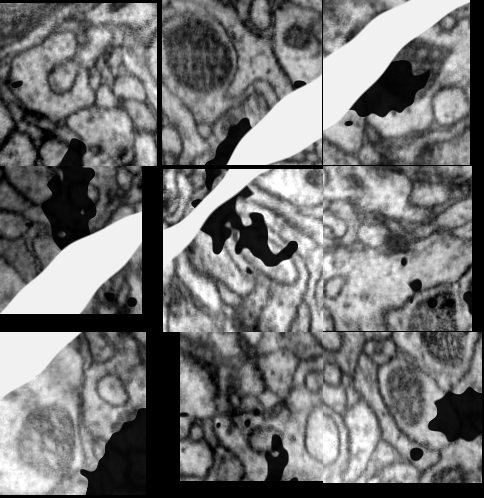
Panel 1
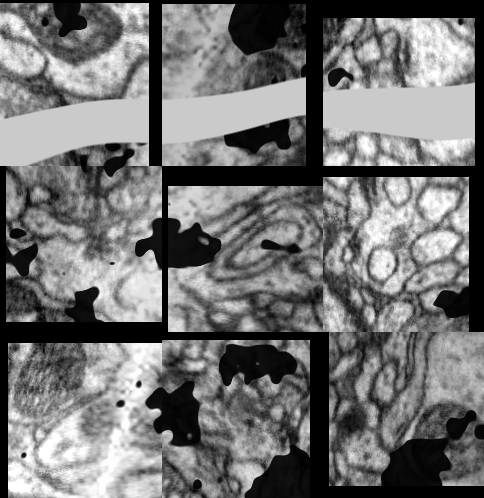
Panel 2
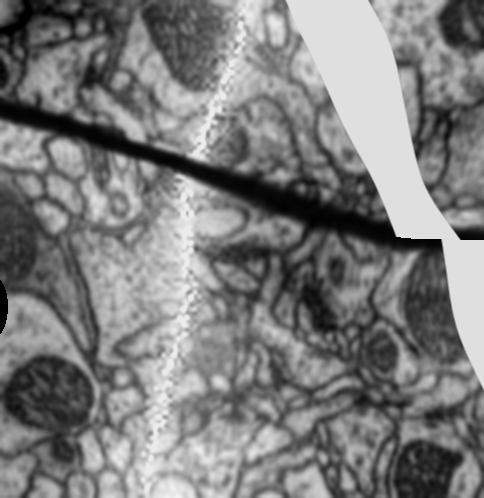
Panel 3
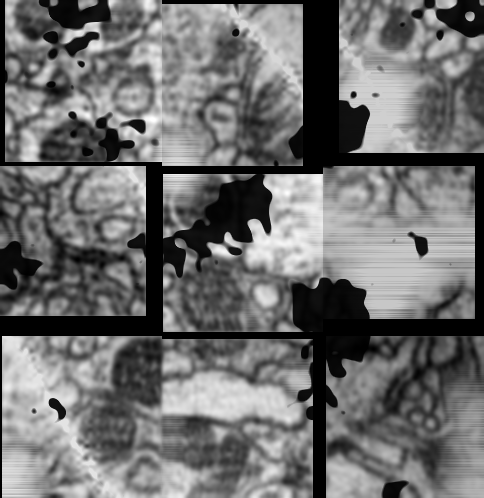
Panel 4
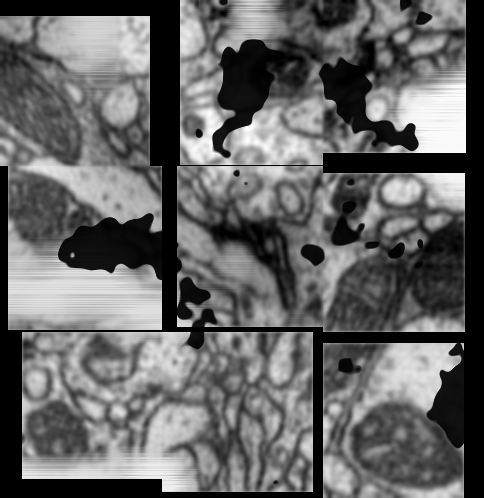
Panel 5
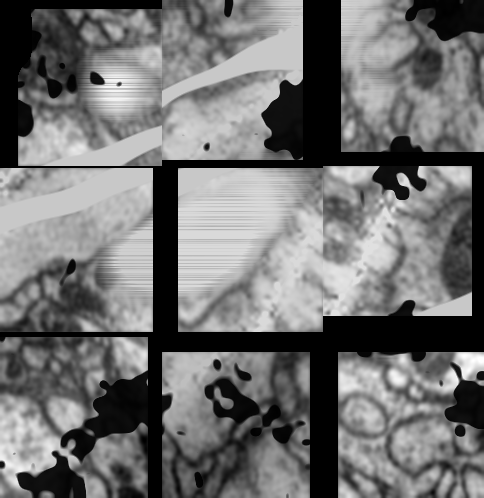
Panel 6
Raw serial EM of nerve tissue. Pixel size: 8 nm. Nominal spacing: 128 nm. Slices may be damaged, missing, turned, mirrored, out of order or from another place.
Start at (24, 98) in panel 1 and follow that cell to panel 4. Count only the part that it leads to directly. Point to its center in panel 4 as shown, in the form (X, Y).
(446, 191)

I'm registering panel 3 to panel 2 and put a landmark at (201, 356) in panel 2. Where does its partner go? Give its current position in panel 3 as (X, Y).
(296, 327)

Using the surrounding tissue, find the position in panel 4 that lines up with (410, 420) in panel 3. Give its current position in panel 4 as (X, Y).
(79, 93)

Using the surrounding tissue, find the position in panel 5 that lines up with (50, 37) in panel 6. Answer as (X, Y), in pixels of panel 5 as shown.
(453, 252)

